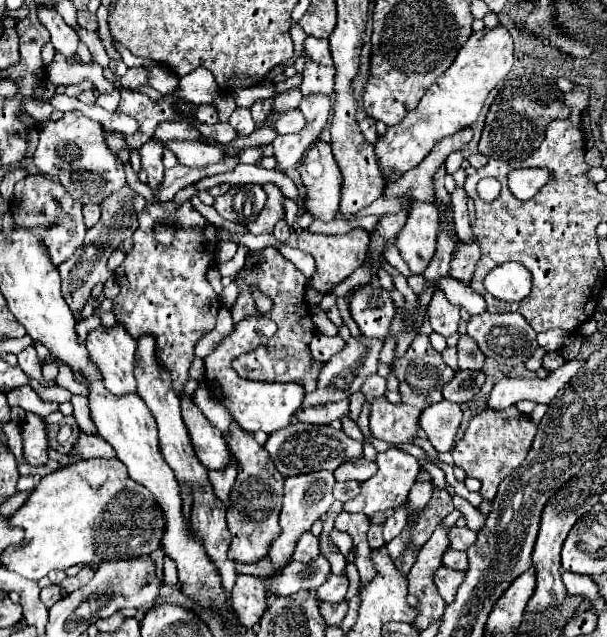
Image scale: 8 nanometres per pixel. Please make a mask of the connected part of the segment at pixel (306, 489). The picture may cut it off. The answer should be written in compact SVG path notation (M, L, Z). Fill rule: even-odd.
M317 471L317 473L295 475L295 477L285 479L285 499L283 499L283 509L279 515L281 535L273 541L273 545L269 545L269 555L267 555L271 559L271 563L277 565L277 573L291 561L293 549L295 549L301 533L309 531L311 525L323 513L327 513L327 509L335 501L333 499L333 485L335 485L335 477L331 471Z

